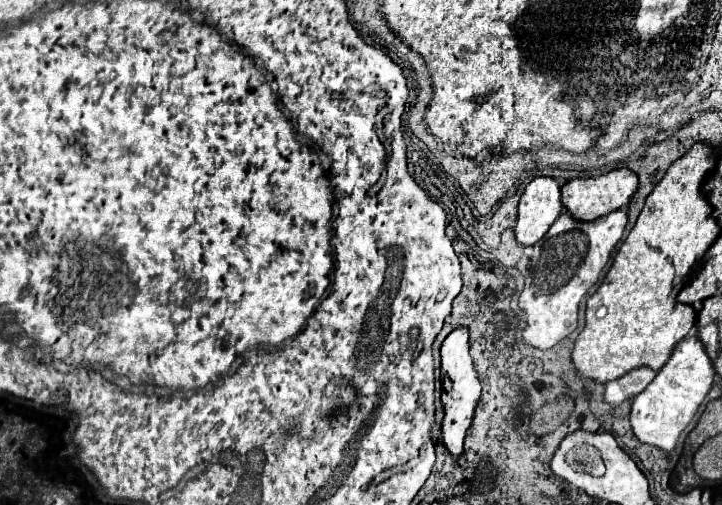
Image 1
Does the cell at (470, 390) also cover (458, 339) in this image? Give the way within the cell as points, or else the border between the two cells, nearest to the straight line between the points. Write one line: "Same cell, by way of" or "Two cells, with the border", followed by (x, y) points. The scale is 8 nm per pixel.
Same cell, by way of (461, 365)

